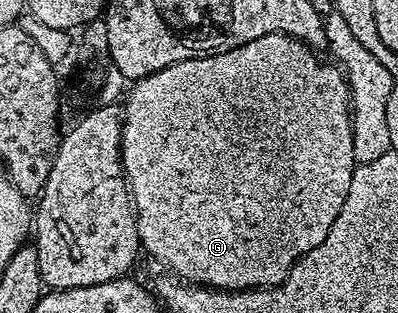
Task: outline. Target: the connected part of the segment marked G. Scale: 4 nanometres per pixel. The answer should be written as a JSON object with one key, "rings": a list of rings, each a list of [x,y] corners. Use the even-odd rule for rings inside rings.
{"rings":[[[279,35],[255,38],[255,42],[240,44],[235,50],[200,58],[183,58],[166,68],[150,71],[132,85],[123,104],[120,162],[127,192],[131,197],[131,211],[135,217],[137,243],[157,264],[178,276],[178,281],[189,286],[200,286],[223,292],[248,292],[262,288],[276,288],[284,284],[290,270],[331,230],[343,202],[351,190],[353,158],[353,131],[349,110],[349,87],[345,74],[332,63],[320,64],[298,41]]]}

